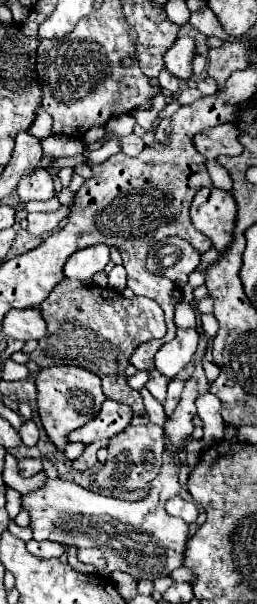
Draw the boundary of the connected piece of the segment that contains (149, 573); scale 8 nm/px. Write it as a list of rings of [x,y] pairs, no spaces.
[[[169,454],[169,466],[163,466],[153,480],[153,490],[139,502],[125,502],[119,498],[95,494],[61,478],[47,480],[43,488],[23,496],[23,508],[29,510],[31,530],[35,540],[51,540],[59,544],[75,544],[77,548],[99,548],[107,558],[107,570],[129,572],[137,580],[155,580],[169,576],[181,566],[187,524],[165,512],[167,498],[179,494],[177,466]]]

